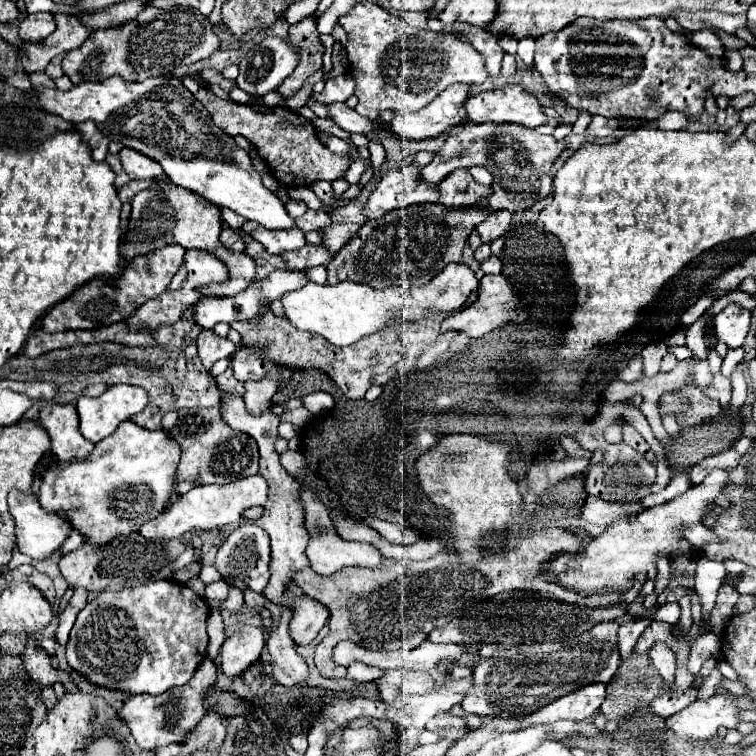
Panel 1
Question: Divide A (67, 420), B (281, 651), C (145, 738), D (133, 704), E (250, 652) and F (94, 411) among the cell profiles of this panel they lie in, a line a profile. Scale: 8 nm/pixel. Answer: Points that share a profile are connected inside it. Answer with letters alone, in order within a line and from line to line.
A
B
C D
E
F

